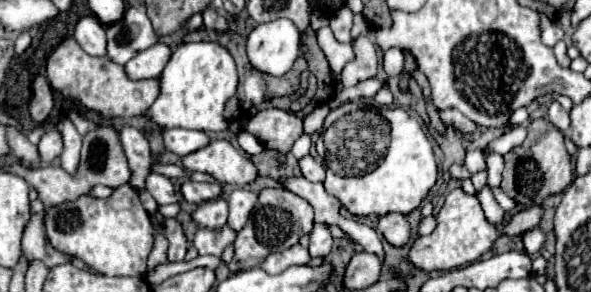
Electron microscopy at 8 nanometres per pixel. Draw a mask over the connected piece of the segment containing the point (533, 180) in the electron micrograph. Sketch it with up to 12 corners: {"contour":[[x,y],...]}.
{"contour":[[530,124],[504,154],[502,190],[518,204],[572,182],[564,134]]}

